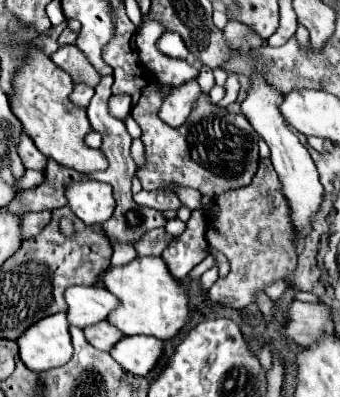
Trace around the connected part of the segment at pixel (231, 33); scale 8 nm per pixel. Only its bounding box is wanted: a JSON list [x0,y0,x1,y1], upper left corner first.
[223,21,265,50]

